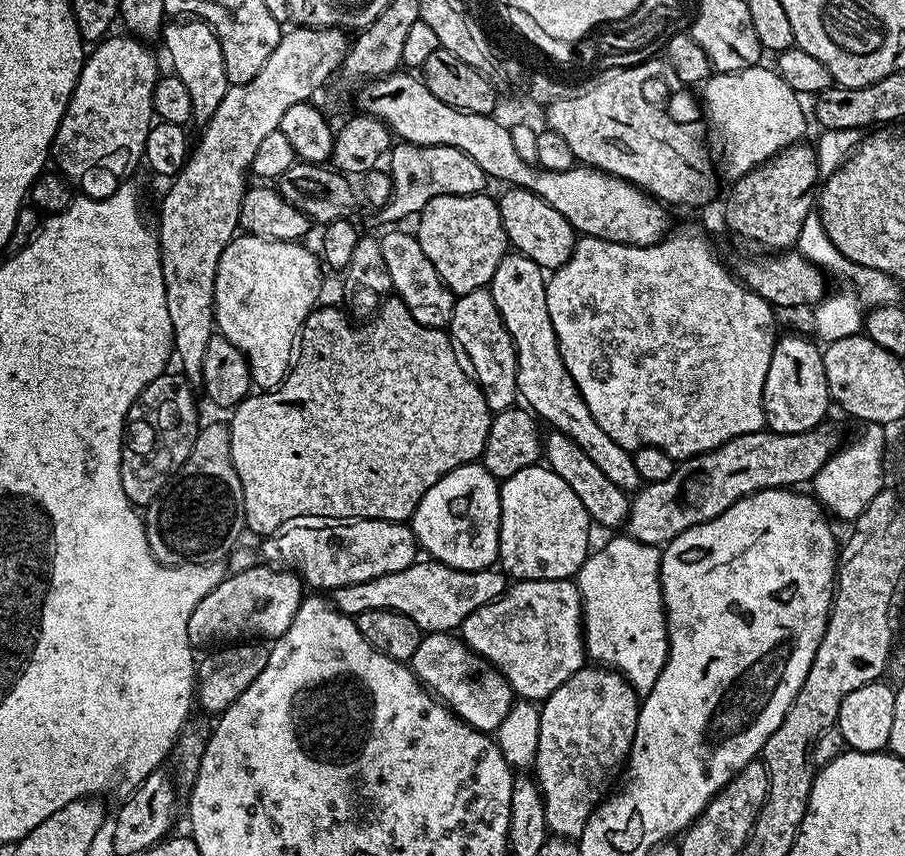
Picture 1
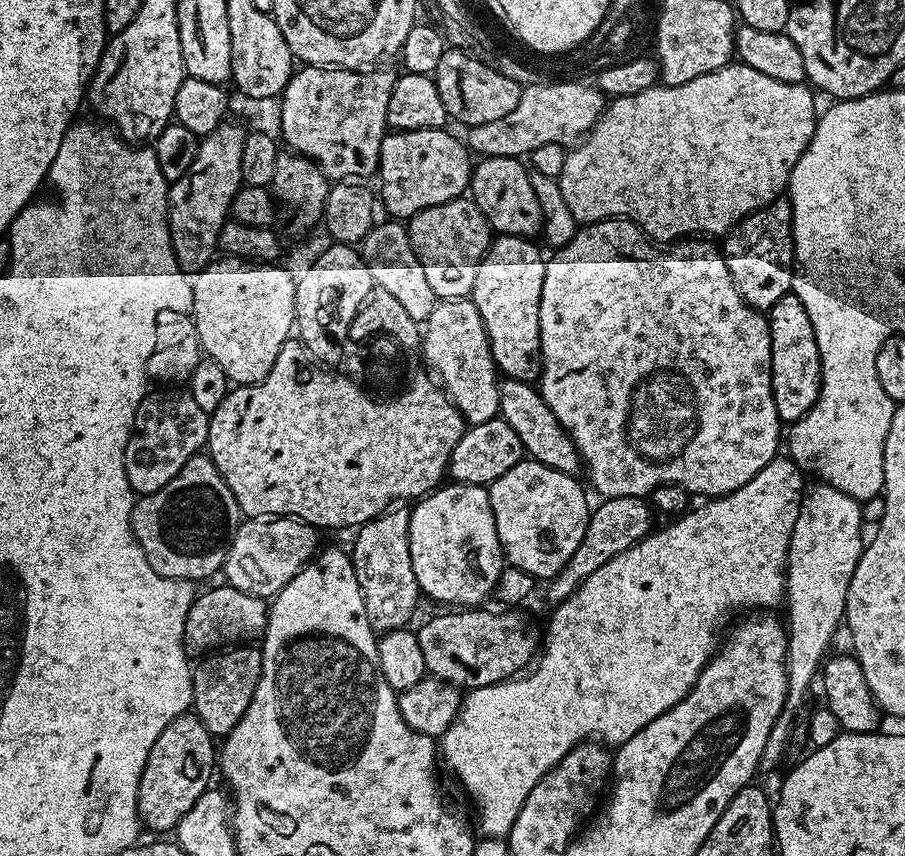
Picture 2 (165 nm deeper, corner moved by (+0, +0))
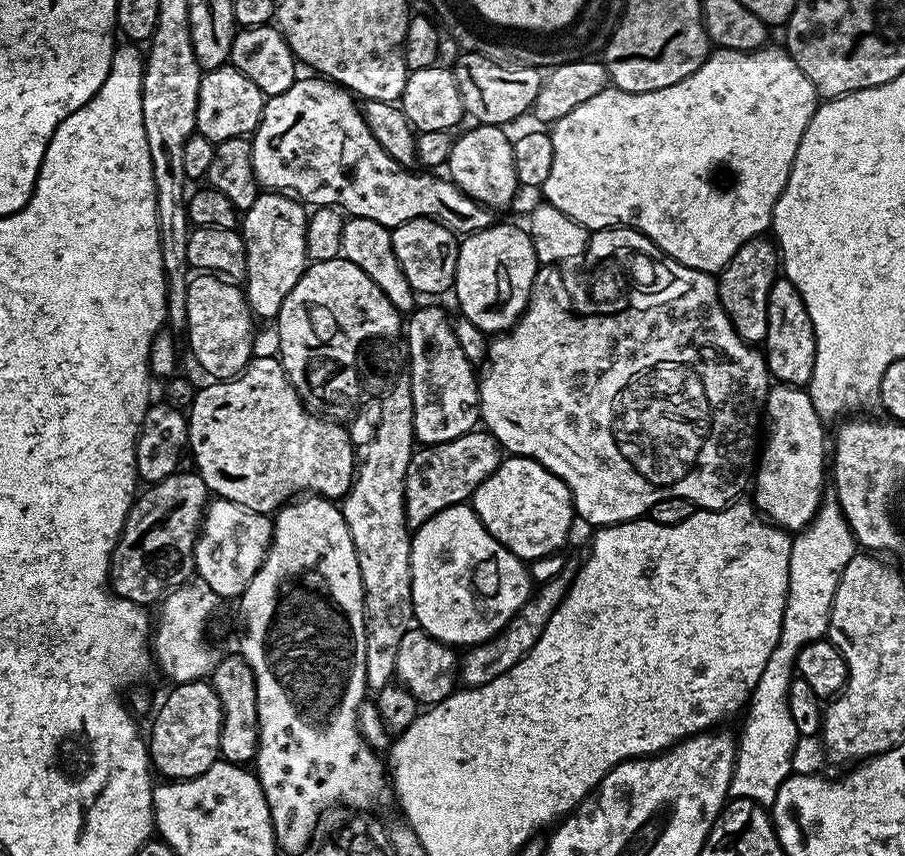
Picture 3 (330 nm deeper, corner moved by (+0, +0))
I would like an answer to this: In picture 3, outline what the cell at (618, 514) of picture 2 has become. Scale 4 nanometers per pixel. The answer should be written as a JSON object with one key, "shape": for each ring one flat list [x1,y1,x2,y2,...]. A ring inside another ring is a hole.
{"shape":[[567,575,554,577,552,581,541,583,535,589,532,597,524,603,522,610,510,621,505,628,492,640,482,644,474,644,459,657,458,680,465,689,486,686,486,682,494,682,498,674,506,674,518,661,542,638,542,630,546,630,546,622,550,622,550,614,562,602,562,598,568,593,570,583]]}

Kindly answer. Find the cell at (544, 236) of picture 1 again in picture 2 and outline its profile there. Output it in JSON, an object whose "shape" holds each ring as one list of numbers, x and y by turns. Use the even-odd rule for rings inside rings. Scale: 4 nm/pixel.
{"shape":[[485,156,473,167,470,198,482,210,493,233,532,238,541,231,544,222,542,208,530,186,529,173,525,161,514,157]]}

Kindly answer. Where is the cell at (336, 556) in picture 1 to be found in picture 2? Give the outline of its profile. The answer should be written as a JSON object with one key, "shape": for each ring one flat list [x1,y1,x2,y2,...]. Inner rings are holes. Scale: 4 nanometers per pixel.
{"shape":[[291,516,245,519,226,545,223,569,227,583,251,596,275,596,317,555,316,536,311,524]]}

